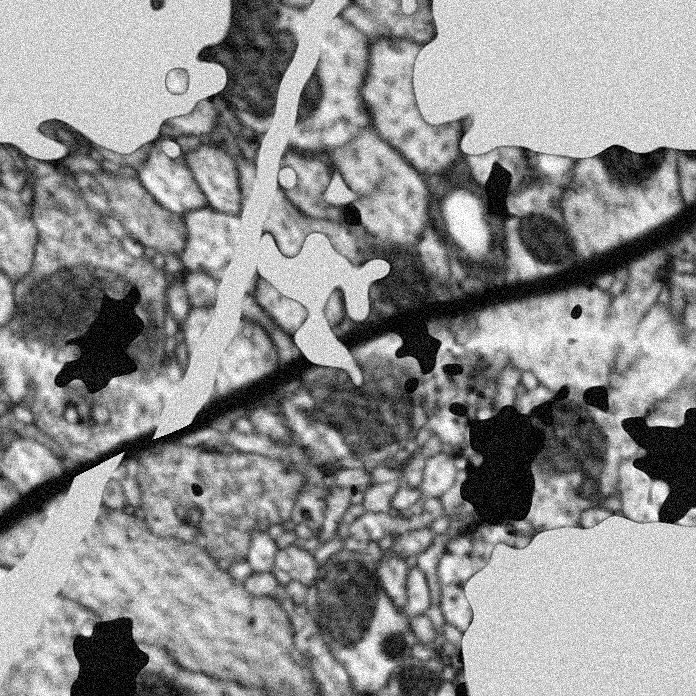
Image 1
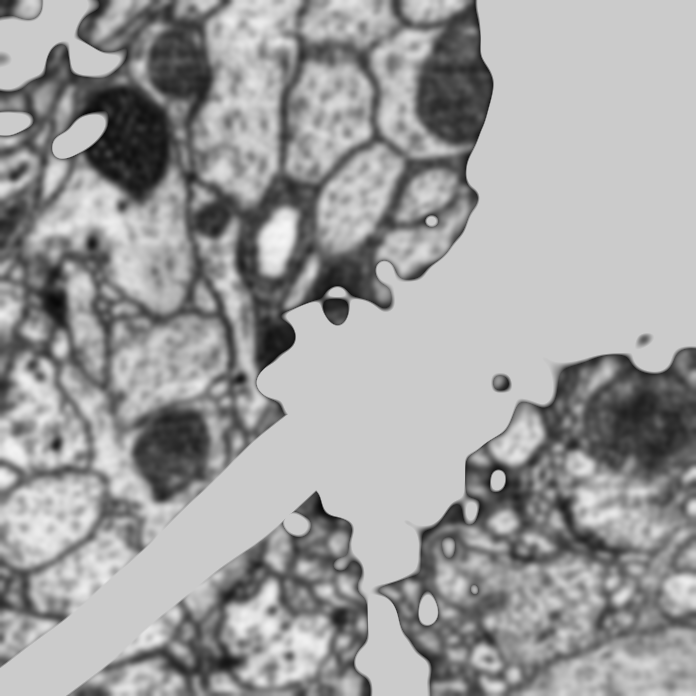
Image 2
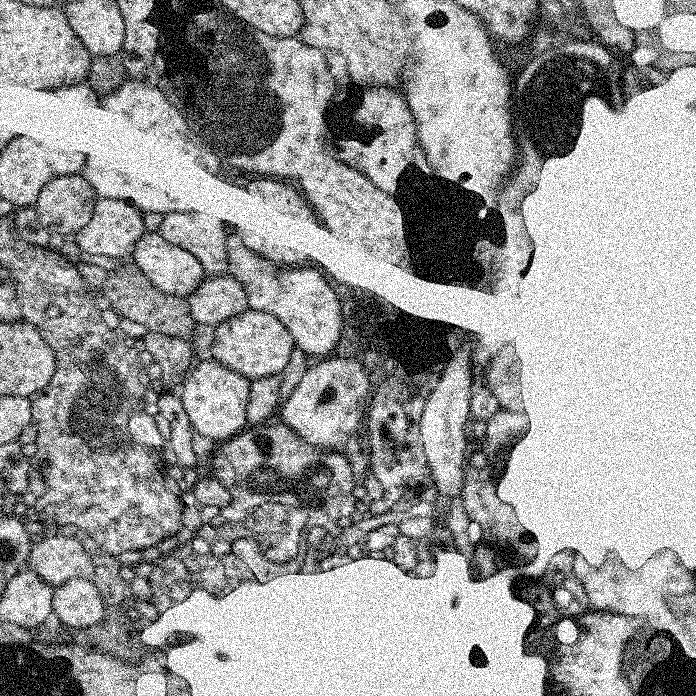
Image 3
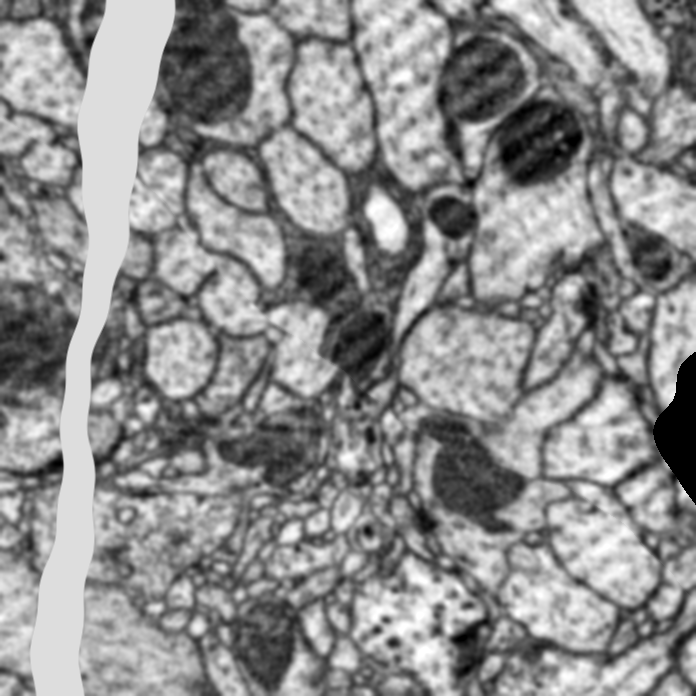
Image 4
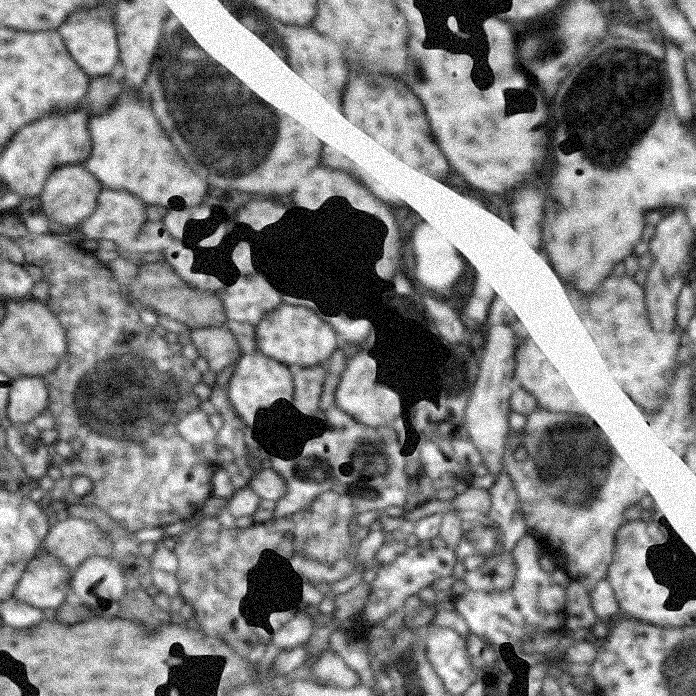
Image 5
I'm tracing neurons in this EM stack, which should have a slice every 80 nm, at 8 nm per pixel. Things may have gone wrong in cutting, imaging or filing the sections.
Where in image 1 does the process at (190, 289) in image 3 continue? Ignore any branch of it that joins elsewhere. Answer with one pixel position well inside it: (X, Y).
(168, 178)

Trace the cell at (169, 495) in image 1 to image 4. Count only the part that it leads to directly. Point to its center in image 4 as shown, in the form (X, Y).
(172, 532)

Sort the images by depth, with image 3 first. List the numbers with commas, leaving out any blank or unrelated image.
3, 5, 2, 4, 1

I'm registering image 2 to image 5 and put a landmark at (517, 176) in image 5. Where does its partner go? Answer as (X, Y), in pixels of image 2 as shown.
(220, 207)

